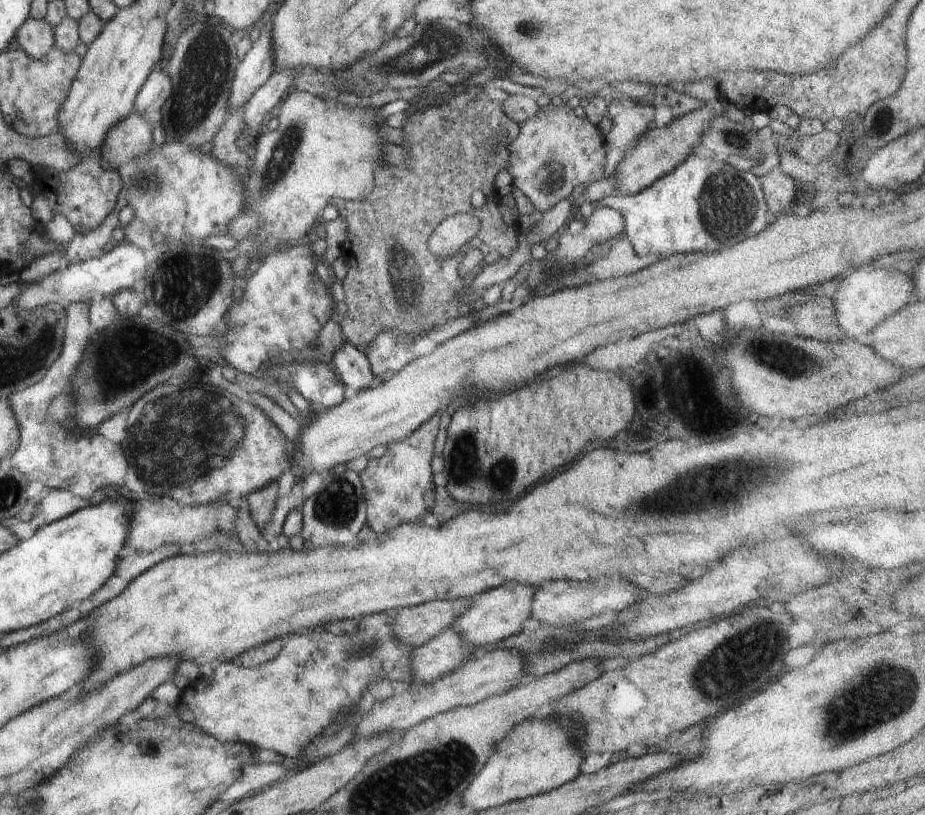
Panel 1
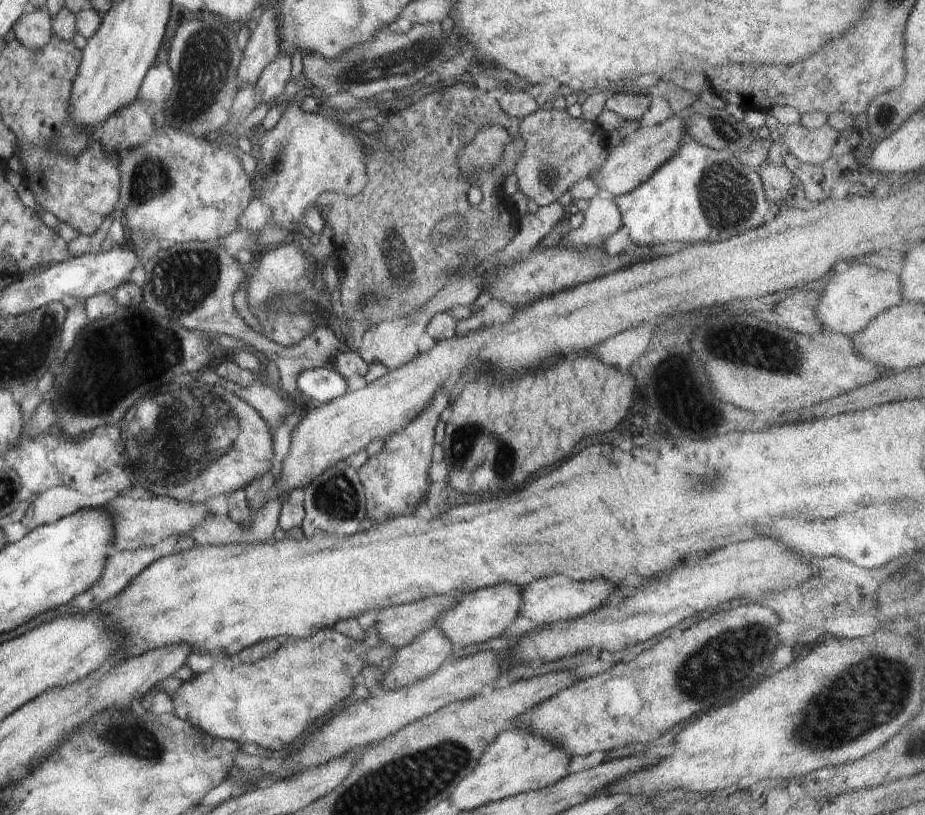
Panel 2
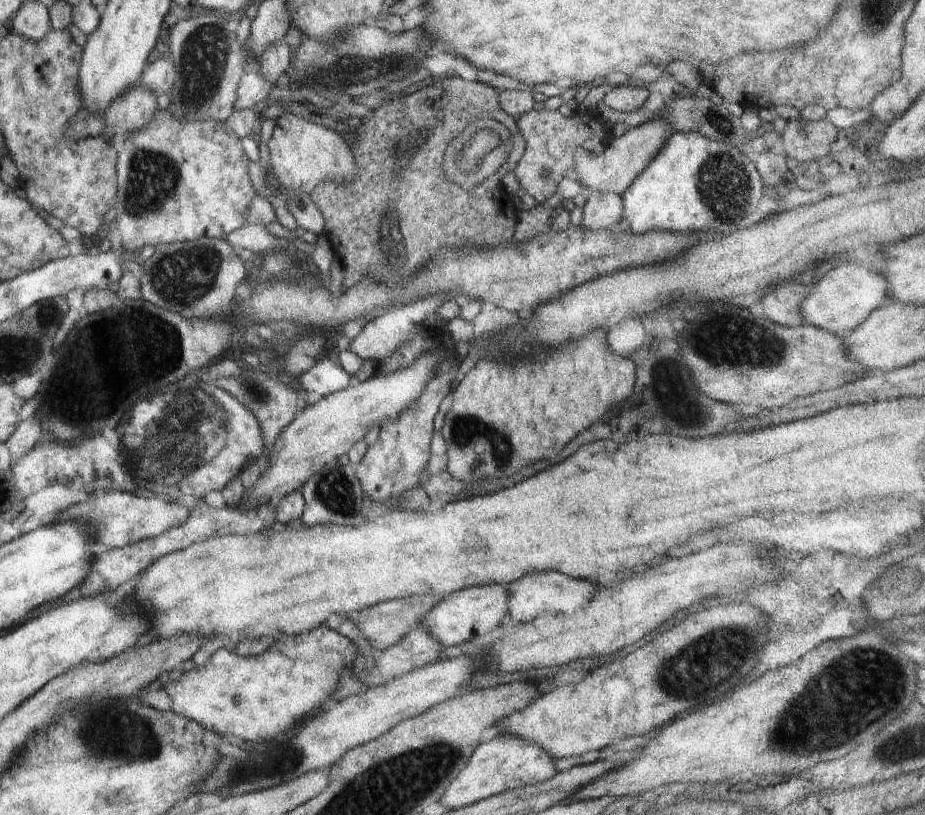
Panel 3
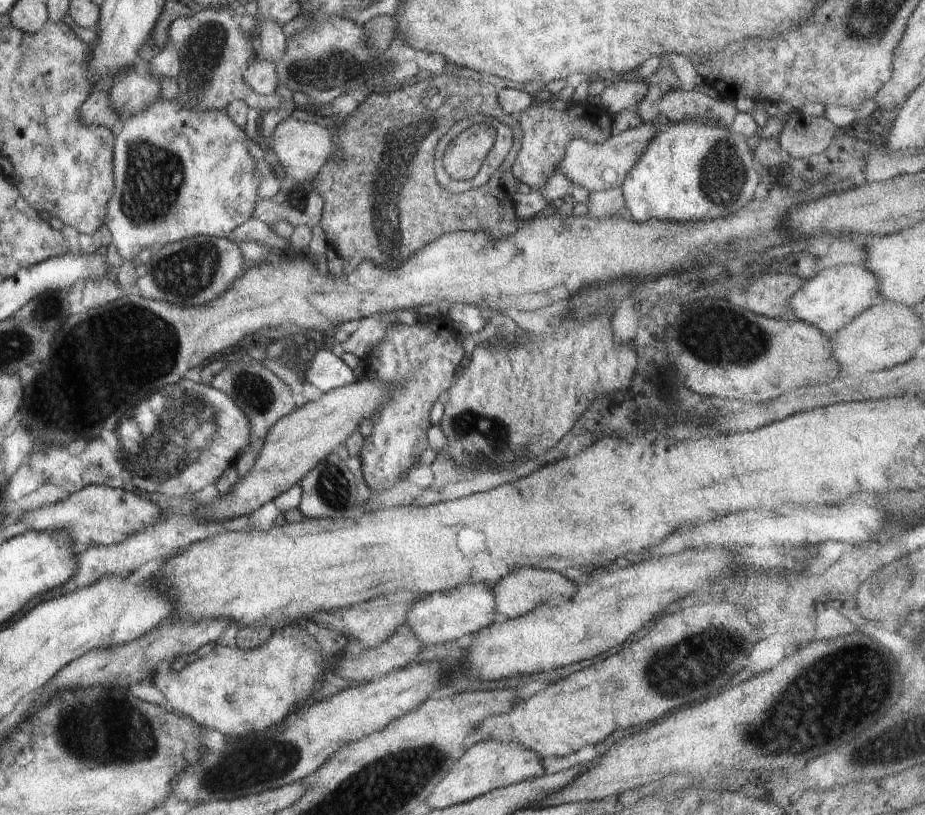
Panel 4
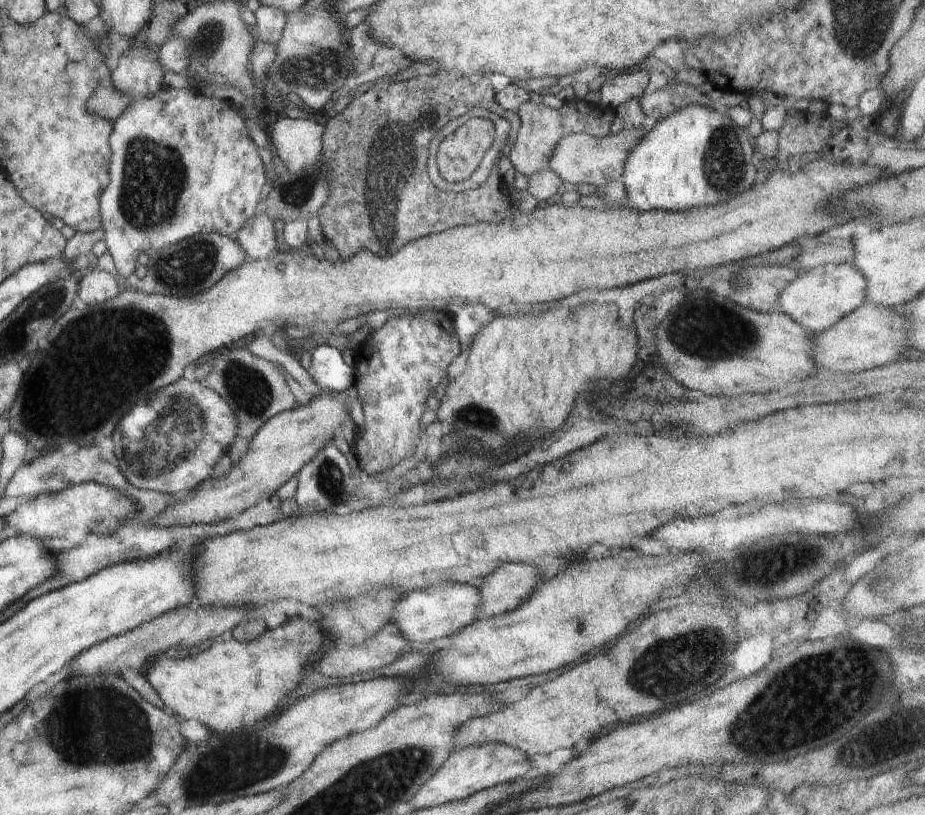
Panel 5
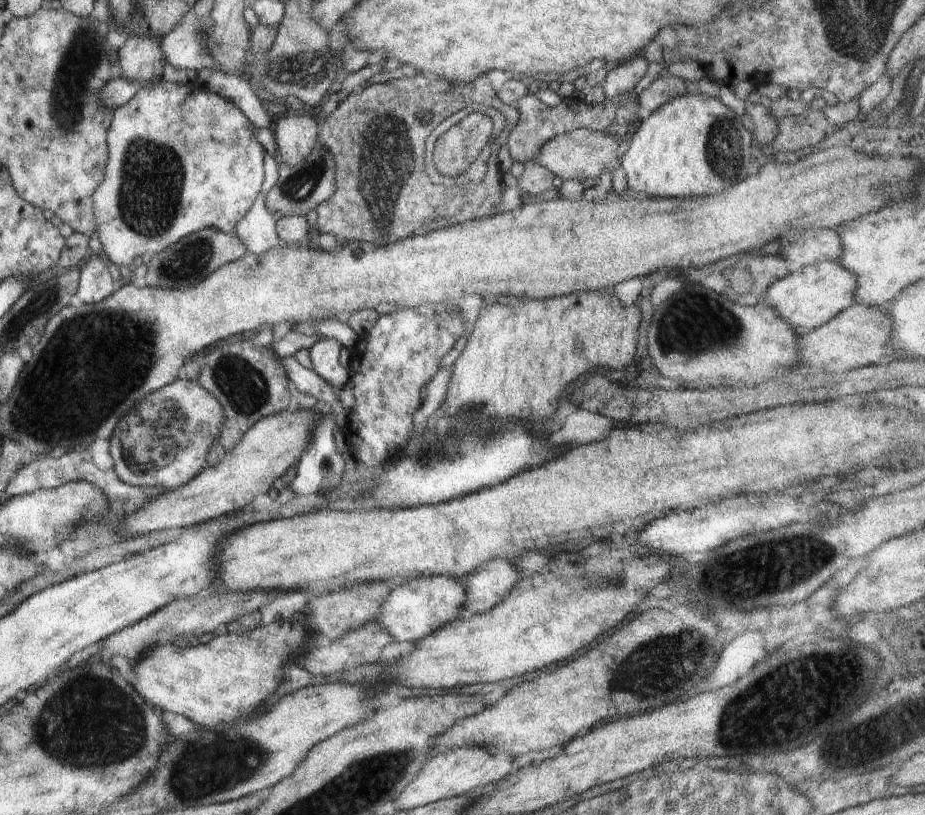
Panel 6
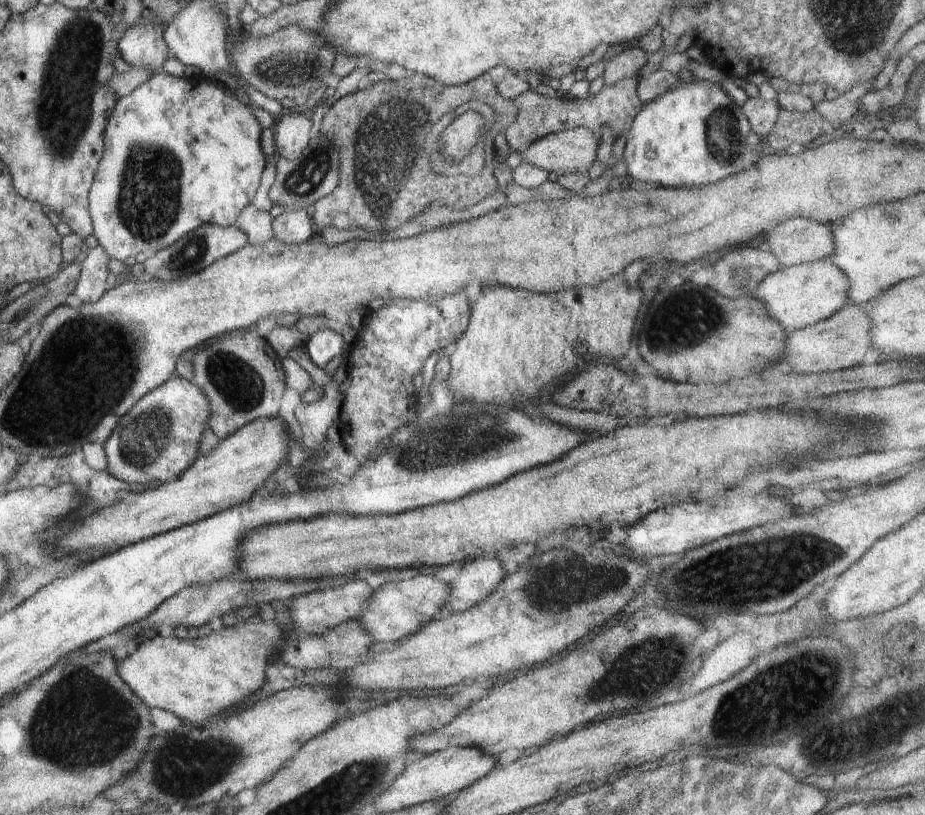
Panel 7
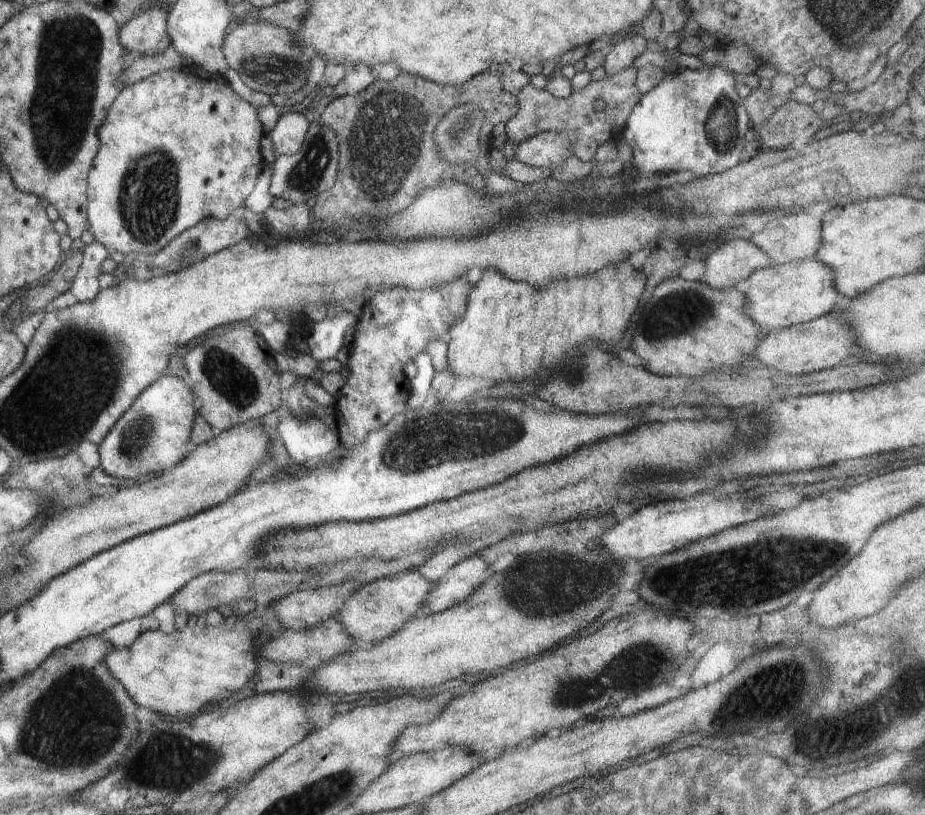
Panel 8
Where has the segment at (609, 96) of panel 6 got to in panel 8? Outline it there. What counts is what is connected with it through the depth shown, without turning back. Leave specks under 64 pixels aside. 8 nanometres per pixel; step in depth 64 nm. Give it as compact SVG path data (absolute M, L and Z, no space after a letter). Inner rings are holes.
M633 32L623 36L623 40L620 40L616 46L611 43L610 47L605 50L607 55L603 64L607 74L613 75L634 66L634 60L647 50L646 45L646 40Z

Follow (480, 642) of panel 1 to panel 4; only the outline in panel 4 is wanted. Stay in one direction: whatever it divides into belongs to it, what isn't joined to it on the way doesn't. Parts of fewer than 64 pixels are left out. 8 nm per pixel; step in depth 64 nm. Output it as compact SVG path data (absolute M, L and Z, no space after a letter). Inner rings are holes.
M485 584L462 585L443 593L432 593L407 614L407 624L426 647L442 646L462 636L478 635L495 621L495 590Z

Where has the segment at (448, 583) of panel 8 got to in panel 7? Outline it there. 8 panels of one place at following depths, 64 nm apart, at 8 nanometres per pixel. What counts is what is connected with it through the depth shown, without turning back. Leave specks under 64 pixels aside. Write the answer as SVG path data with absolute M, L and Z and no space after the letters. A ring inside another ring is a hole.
M498 557L464 564L460 574L448 582L451 584L451 597L437 613L438 616L463 613L477 607L498 588L507 574L507 568Z

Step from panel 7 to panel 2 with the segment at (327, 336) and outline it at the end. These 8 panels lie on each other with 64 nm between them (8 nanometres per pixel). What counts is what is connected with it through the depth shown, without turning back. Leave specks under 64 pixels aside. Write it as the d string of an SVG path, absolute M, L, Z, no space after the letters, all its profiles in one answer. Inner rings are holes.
M333 364L299 372L297 387L300 394L314 404L328 404L344 396L347 391L345 378Z

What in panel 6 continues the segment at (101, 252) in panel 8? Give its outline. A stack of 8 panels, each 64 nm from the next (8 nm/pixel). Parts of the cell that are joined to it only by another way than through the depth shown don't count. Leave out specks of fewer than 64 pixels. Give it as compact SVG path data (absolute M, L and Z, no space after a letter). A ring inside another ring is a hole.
M102 254L96 260L88 260L81 268L76 294L84 304L102 302L117 289L108 270L109 264Z

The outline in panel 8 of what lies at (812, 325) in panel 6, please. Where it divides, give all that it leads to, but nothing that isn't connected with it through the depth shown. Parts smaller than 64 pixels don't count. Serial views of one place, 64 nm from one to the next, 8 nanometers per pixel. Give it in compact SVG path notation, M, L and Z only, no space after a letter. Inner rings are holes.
M816 258L772 264L760 269L746 280L746 288L750 288L746 290L747 313L768 333L779 333L783 328L829 315L842 302L833 270Z

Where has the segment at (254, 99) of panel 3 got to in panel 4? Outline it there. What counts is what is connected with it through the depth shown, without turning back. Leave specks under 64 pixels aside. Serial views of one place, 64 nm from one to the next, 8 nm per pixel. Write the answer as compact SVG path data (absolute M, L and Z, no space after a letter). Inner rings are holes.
M258 53L243 72L243 81L261 98L276 92L278 80L274 64Z

